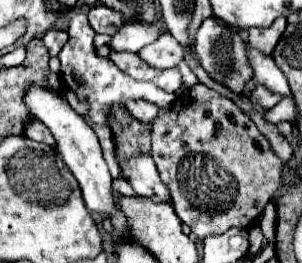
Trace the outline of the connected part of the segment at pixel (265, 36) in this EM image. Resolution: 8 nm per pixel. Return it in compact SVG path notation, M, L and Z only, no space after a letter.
M277 17L277 21L271 25L271 27L265 27L265 29L259 29L259 27L253 27L247 31L249 35L249 43L261 51L263 55L273 55L273 49L277 47L283 31L285 31L285 17Z

